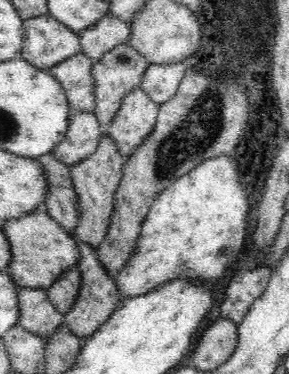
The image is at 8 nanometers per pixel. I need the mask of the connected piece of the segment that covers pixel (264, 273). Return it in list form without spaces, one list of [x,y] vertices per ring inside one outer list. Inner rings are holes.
[[[258,266],[251,271],[238,270],[224,291],[220,303],[222,318],[242,323],[250,306],[263,294],[271,278],[272,266]]]

